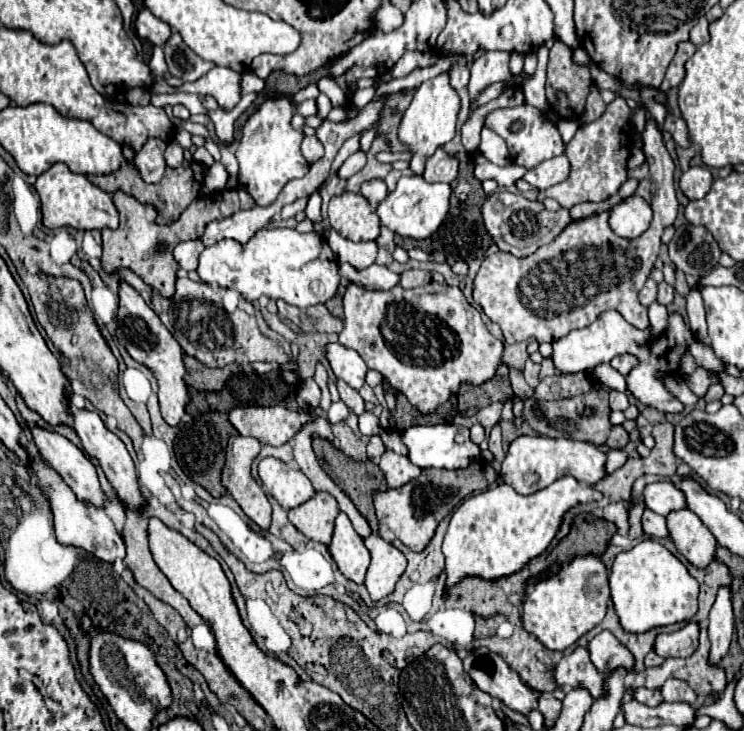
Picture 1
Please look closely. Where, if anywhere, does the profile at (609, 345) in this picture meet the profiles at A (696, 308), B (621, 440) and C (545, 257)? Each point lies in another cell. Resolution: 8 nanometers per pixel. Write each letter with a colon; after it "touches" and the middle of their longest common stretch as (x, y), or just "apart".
A: touches (693, 332)
B: apart
C: touches (597, 317)

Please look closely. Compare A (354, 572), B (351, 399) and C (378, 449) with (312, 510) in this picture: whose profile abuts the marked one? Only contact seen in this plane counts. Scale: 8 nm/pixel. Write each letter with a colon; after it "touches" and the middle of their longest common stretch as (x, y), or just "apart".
A: touches (333, 529)
B: apart
C: apart

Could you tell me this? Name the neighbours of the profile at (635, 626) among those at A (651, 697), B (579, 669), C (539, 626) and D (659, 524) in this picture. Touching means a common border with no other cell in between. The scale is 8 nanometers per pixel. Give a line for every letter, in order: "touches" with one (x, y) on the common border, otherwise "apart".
A: apart
B: apart
C: touches (609, 588)
D: touches (652, 538)

